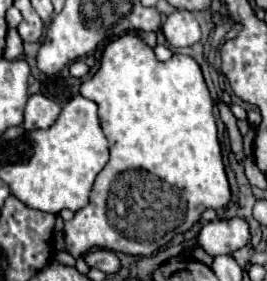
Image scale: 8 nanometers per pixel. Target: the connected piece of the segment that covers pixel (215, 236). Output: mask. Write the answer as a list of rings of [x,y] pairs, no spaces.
[[[243,218],[217,220],[203,226],[199,234],[199,246],[211,256],[233,254],[251,240],[251,228]]]

